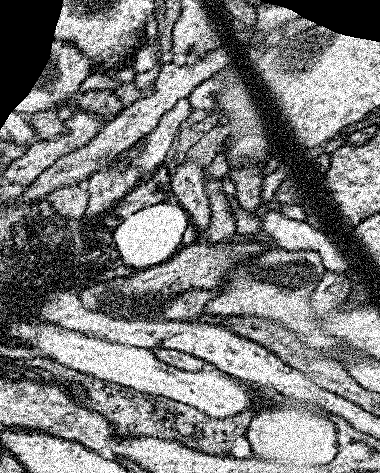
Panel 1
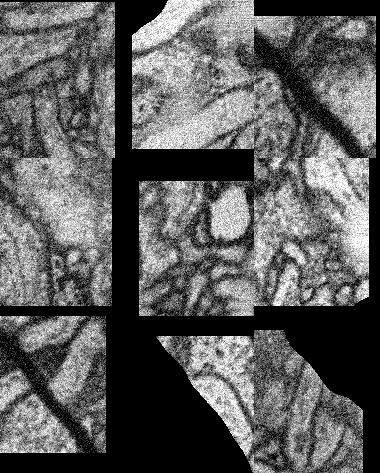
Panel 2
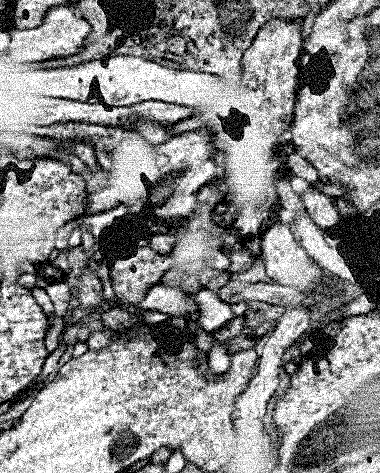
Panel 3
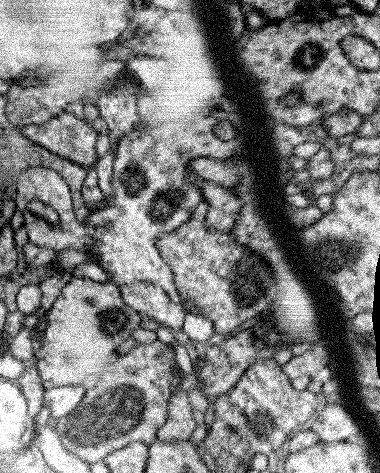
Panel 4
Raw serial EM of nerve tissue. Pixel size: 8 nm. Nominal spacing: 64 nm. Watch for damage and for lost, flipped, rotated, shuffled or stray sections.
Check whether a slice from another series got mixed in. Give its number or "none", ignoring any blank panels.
4

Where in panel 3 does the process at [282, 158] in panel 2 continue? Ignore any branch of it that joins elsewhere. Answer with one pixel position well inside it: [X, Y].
[220, 360]

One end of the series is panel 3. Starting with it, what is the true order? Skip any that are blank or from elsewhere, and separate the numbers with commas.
3, 2, 1

